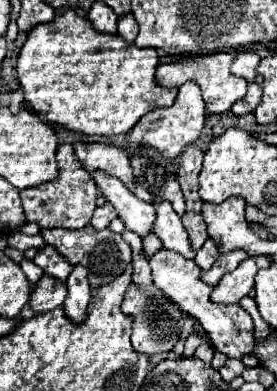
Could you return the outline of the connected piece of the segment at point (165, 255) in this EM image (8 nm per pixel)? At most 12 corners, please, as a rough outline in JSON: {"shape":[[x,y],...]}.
{"shape":[[162,248],[154,286],[184,308],[228,358],[254,352],[240,304],[210,300],[194,260]]}

